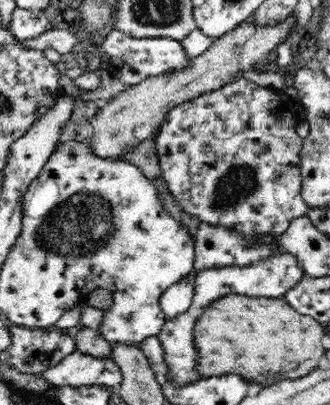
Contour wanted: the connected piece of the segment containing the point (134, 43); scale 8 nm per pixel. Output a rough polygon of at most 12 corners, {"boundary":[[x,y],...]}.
{"boundary":[[113,26],[104,53],[129,87],[184,69],[181,41],[133,38]]}

